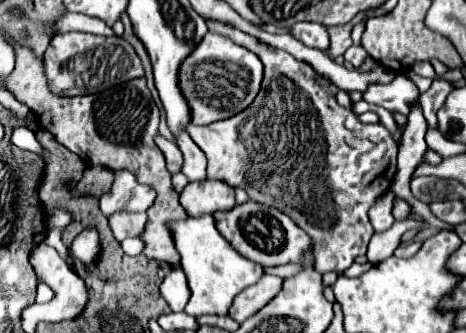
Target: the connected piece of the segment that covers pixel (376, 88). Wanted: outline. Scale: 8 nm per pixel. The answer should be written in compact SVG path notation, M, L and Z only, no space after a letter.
M397 74L391 84L369 84L367 92L363 92L363 100L383 106L389 112L401 112L409 114L409 108L413 102L417 102L419 90L413 84L413 80L405 74Z

